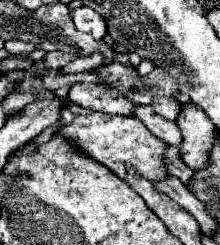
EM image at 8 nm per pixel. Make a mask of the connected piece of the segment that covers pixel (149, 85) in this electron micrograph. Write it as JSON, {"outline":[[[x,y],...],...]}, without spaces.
{"outline":[[[107,64],[91,72],[99,74],[105,86],[117,88],[129,100],[135,100],[135,104],[151,104],[153,98],[159,96],[171,98],[179,92],[177,80],[173,80],[173,76],[169,76],[163,68],[155,68],[151,74],[139,76],[137,70],[131,66]]]}

